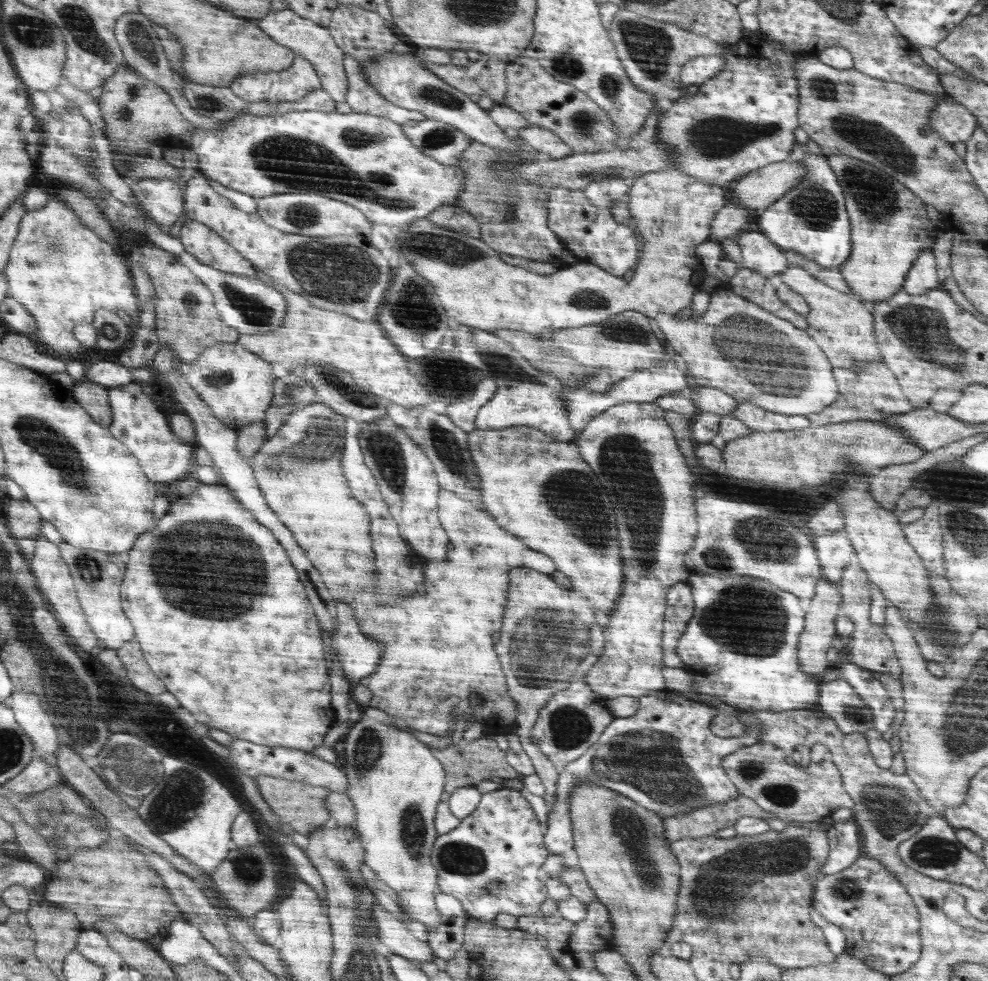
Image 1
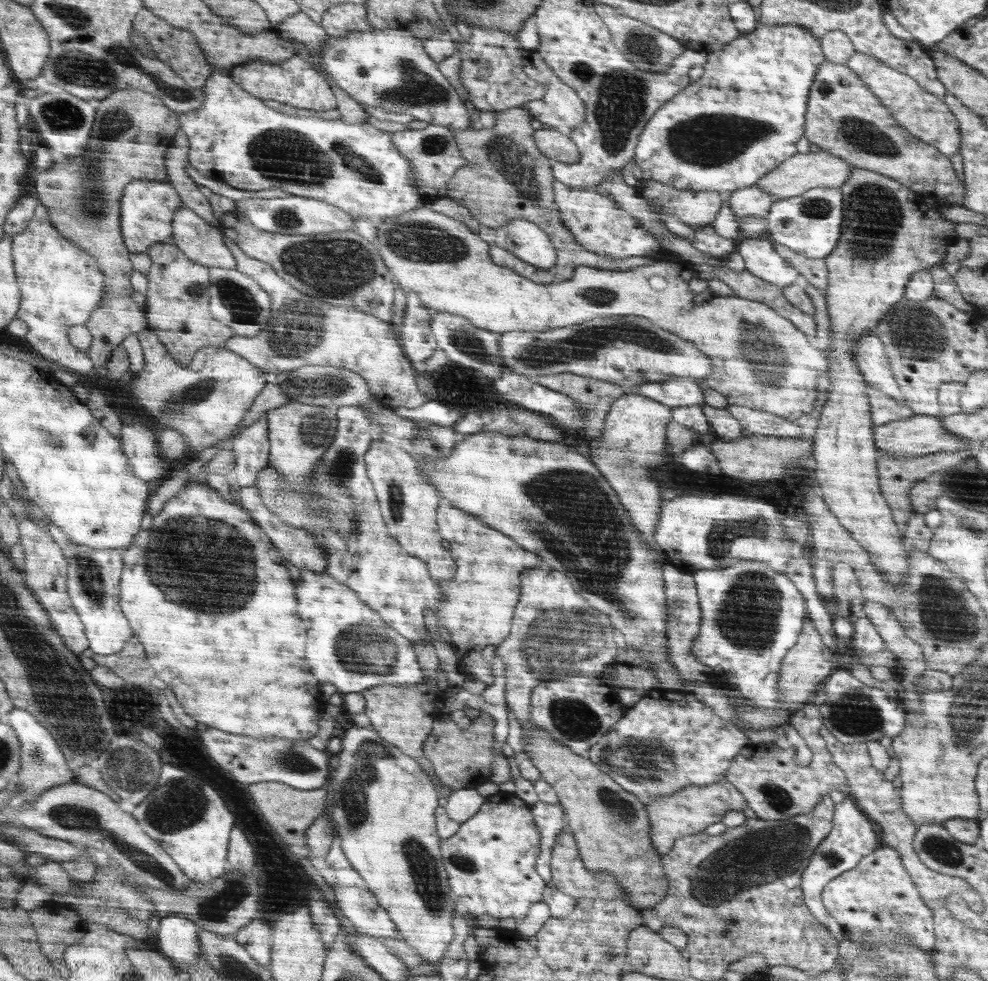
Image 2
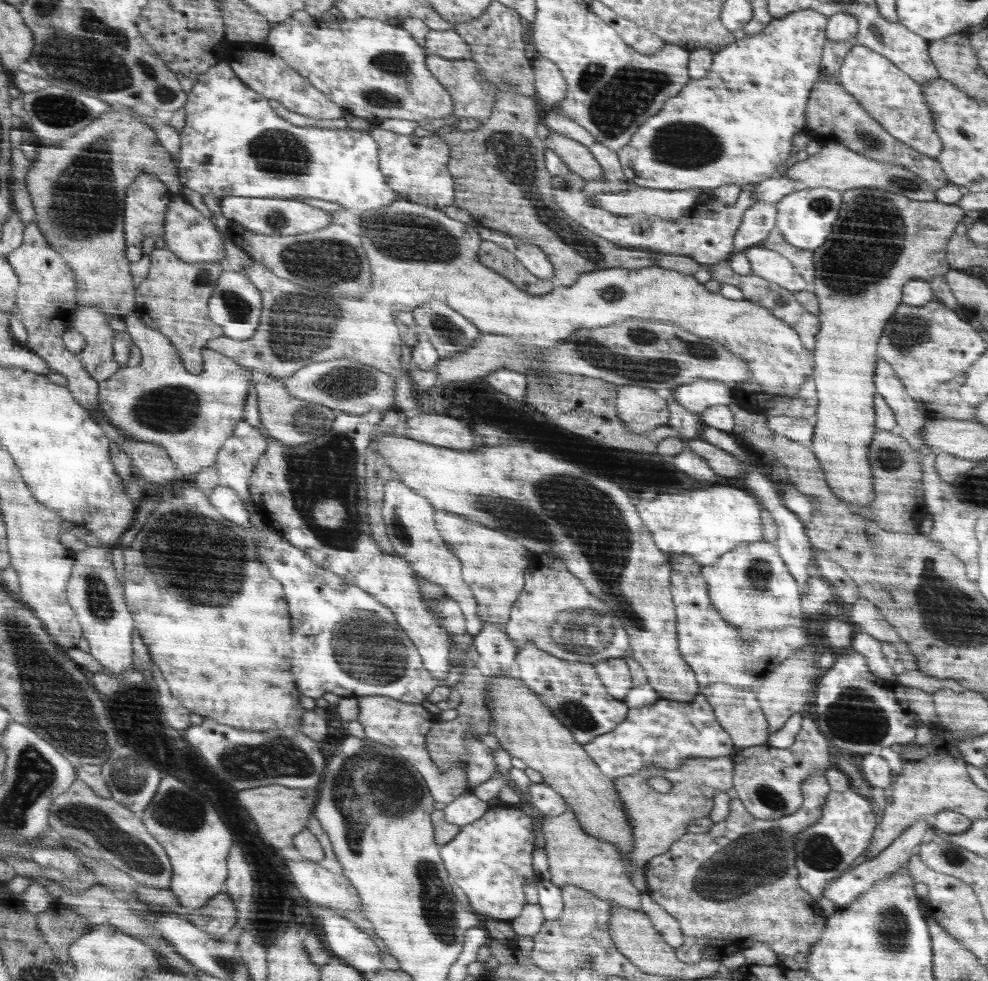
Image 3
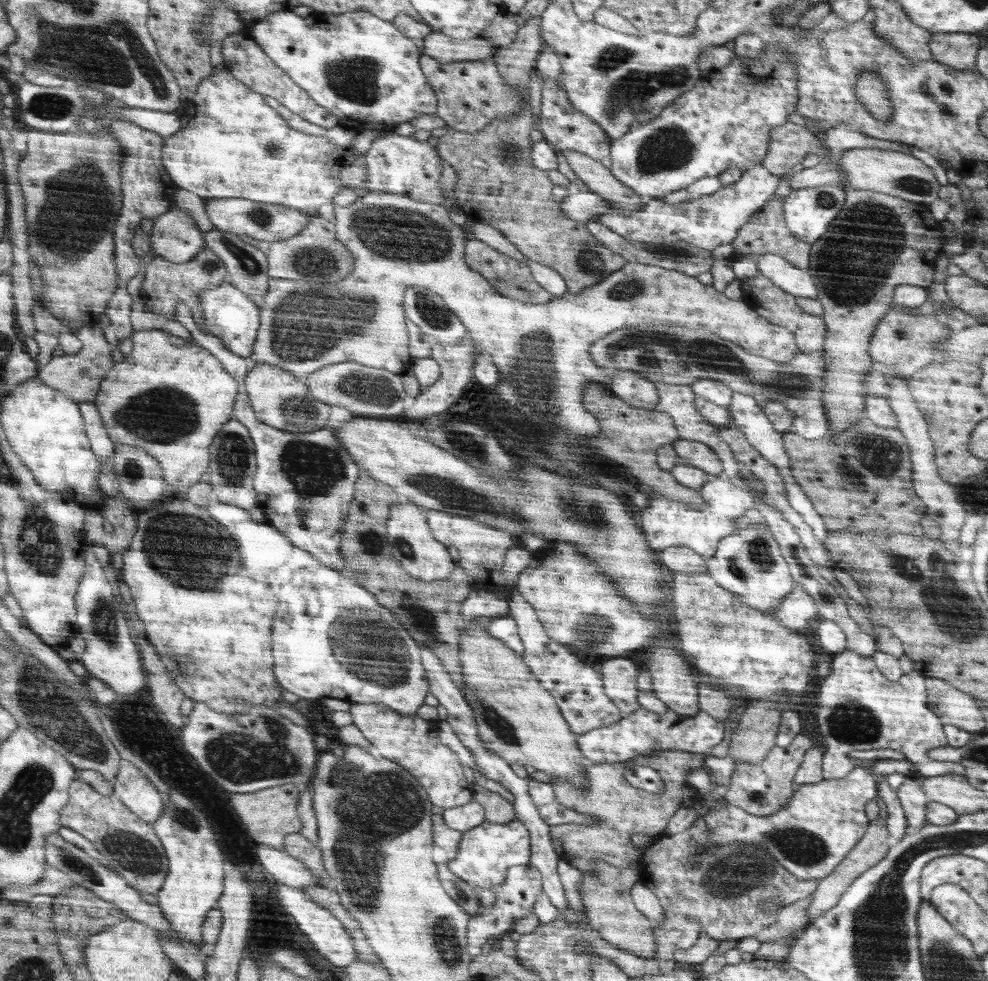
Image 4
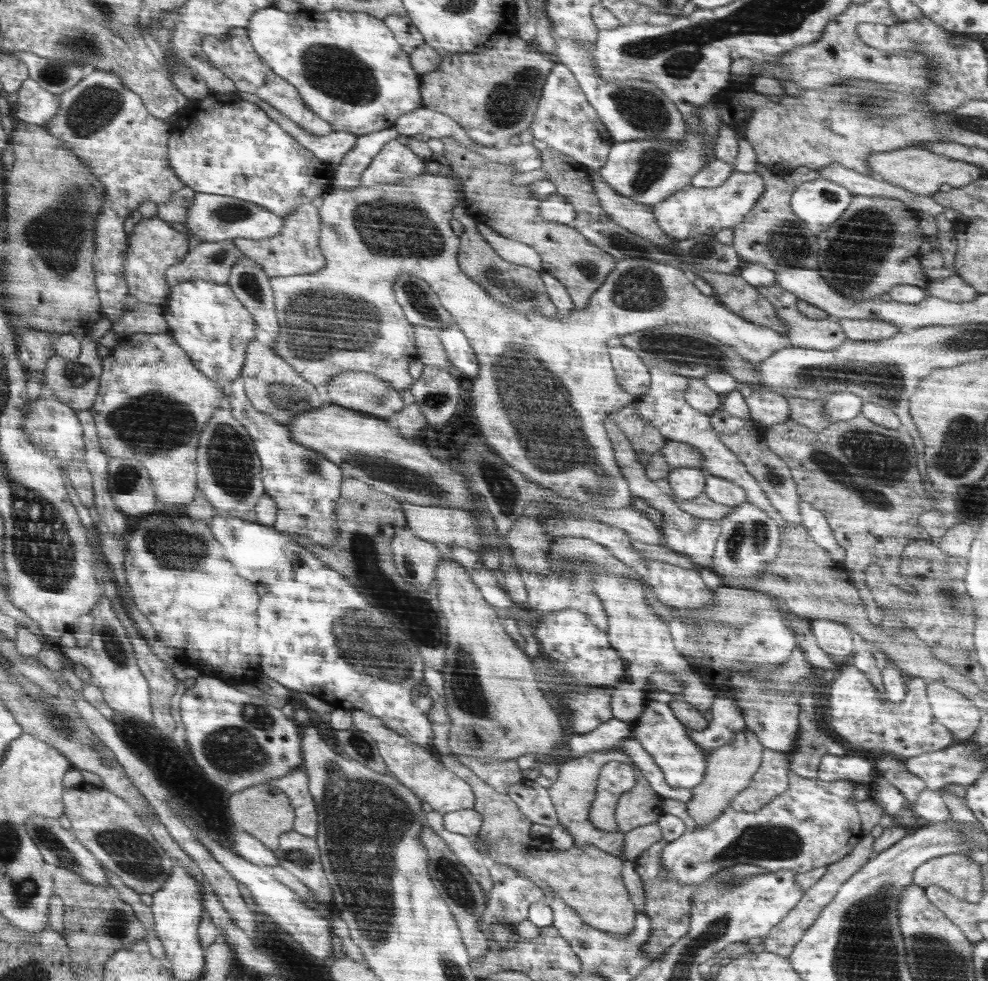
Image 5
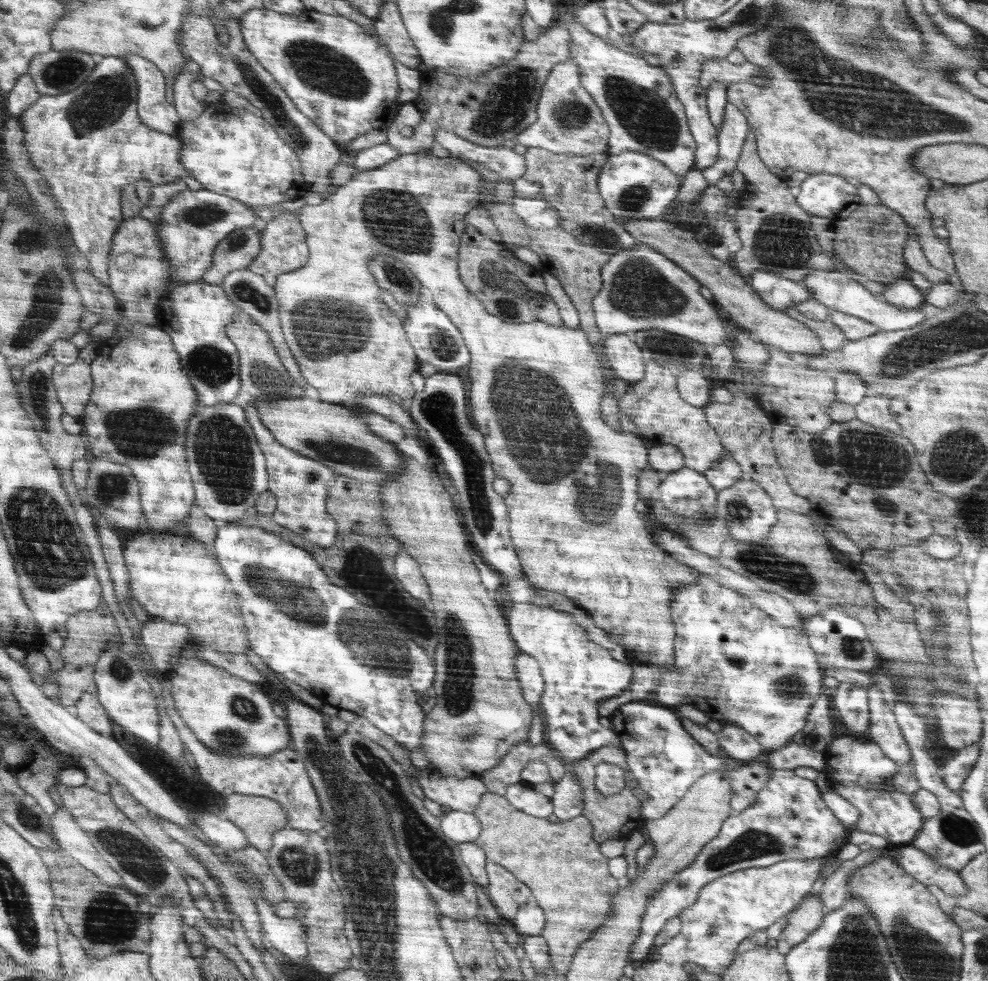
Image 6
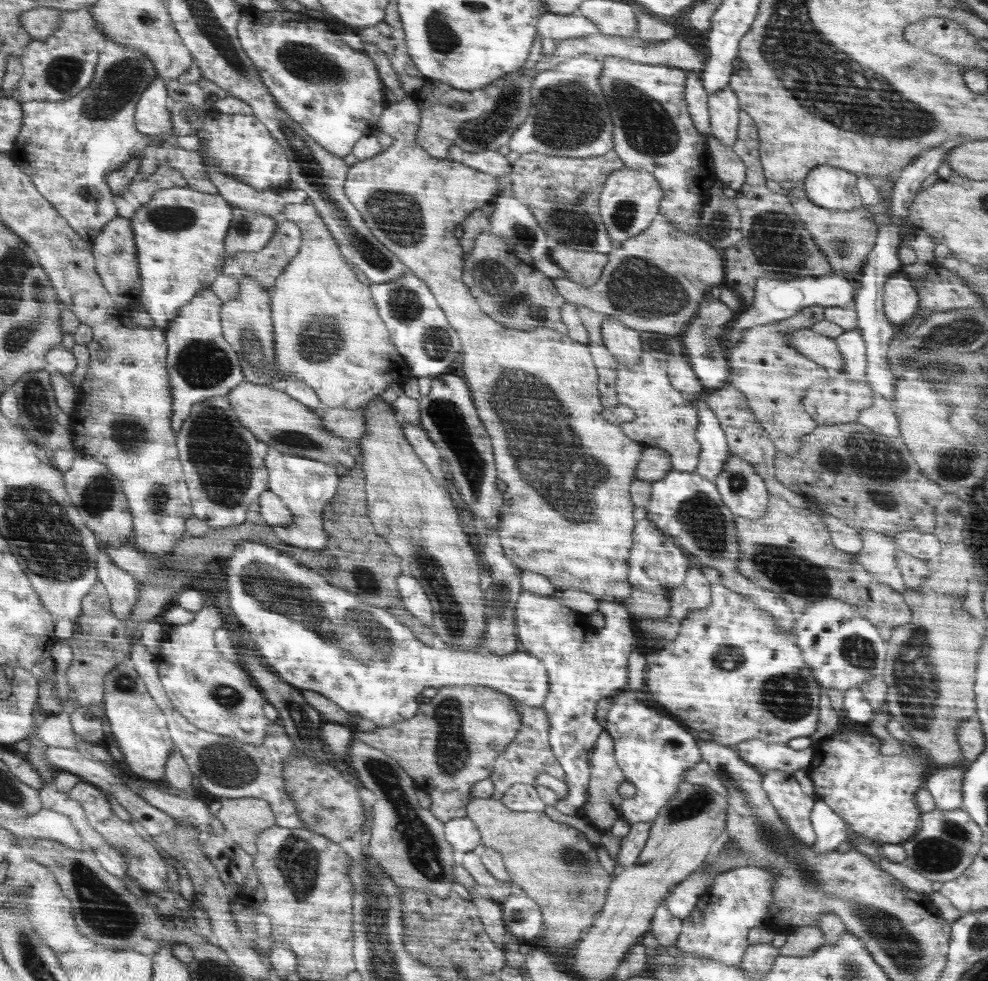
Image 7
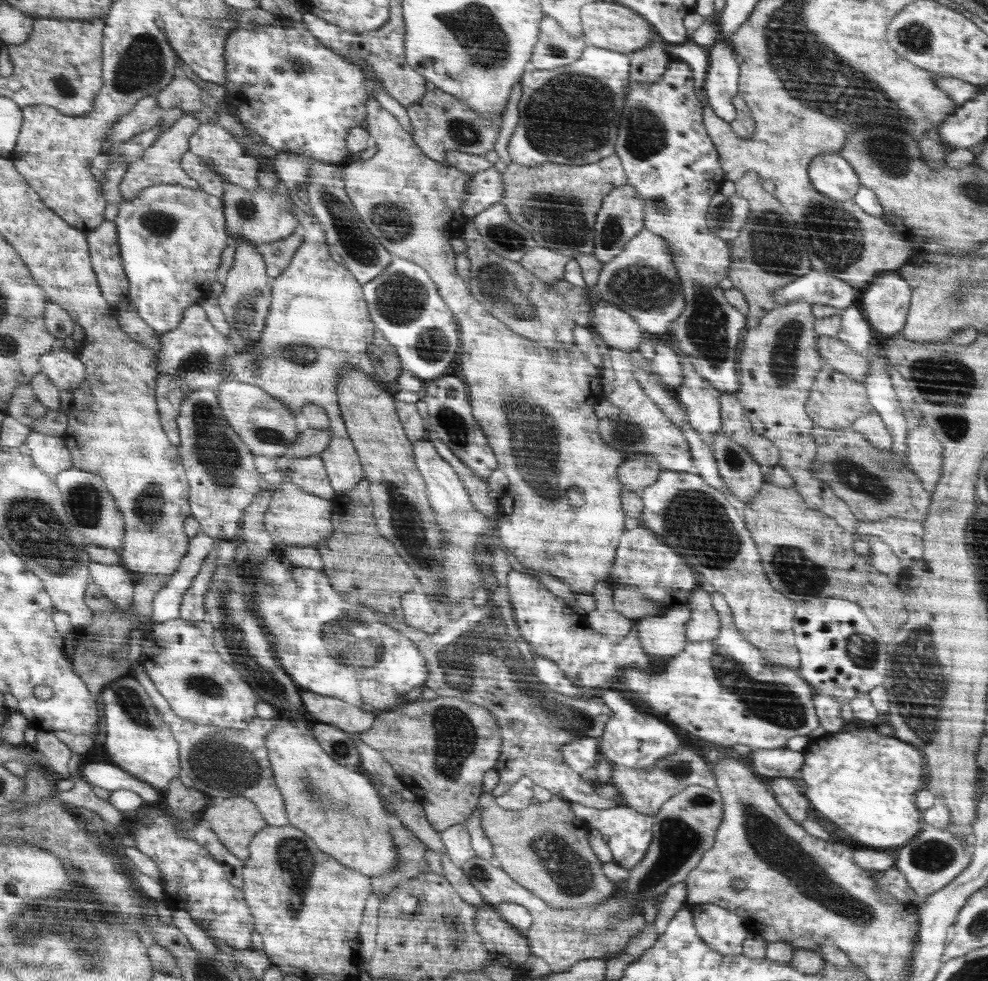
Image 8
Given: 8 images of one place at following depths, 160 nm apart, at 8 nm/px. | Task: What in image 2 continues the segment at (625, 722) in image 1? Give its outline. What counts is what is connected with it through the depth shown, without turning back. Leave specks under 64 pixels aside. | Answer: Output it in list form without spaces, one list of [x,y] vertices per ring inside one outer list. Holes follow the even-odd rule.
[[[654,688],[622,715],[609,732],[591,747],[586,756],[622,788],[634,793],[643,803],[669,796],[691,784],[706,786],[721,780],[728,774],[730,763],[751,742],[738,726],[721,718],[692,693],[670,694],[662,688]],[[537,801],[531,805],[533,815],[541,833],[542,851],[537,859],[537,871],[546,883],[551,881],[551,856],[557,836],[563,831],[562,809],[558,803],[550,804]]]

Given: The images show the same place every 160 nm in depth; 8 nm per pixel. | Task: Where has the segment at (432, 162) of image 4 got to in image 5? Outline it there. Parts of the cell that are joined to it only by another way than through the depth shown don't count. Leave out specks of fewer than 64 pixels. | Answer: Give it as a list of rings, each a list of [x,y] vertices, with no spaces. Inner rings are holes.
[[[394,139],[372,159],[372,163],[361,174],[359,185],[396,185],[400,181],[420,176],[425,166],[424,160],[420,160],[409,147]]]

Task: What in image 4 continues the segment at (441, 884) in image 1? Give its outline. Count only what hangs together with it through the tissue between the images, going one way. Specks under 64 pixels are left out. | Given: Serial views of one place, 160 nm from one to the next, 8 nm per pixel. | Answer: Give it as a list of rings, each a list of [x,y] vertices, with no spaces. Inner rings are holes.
[[[518,819],[506,824],[484,822],[471,828],[461,838],[460,848],[453,859],[446,859],[447,867],[468,885],[478,889],[487,888],[496,893],[506,880],[510,867],[529,864],[532,858],[532,839],[529,831]]]

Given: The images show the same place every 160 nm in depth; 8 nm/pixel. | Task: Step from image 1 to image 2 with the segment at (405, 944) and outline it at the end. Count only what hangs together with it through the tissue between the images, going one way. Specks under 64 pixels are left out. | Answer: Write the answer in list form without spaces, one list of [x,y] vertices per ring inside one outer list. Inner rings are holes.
[[[334,886],[334,894],[338,908],[352,923],[352,928],[382,941],[384,938],[400,938],[395,924],[375,896],[364,892],[362,888],[344,886]]]

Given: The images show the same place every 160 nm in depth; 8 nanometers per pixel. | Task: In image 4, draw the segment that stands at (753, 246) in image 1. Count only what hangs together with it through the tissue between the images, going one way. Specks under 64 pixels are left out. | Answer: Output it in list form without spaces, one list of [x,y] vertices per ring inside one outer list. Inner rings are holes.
[[[772,254],[756,256],[761,275],[795,297],[817,298],[817,287],[809,271],[797,268],[784,258]]]

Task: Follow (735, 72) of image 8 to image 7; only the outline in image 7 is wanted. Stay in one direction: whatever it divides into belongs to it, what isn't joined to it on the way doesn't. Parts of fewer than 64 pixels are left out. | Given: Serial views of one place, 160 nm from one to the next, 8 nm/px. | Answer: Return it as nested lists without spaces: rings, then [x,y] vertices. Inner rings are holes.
[[[727,84],[718,92],[710,94],[708,103],[712,135],[725,147],[732,147],[736,143],[736,130],[741,111],[736,94]]]

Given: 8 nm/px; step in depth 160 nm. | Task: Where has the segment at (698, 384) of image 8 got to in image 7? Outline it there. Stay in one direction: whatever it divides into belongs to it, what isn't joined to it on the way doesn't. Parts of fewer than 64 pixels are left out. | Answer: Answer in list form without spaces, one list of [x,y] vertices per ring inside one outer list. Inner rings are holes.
[[[705,391],[698,399],[693,400],[693,405],[698,408],[699,426],[697,440],[701,444],[701,454],[697,470],[706,480],[715,481],[721,474],[727,458],[729,458],[728,438],[725,429],[721,427],[720,420],[714,416],[714,412],[706,405],[709,391]]]

